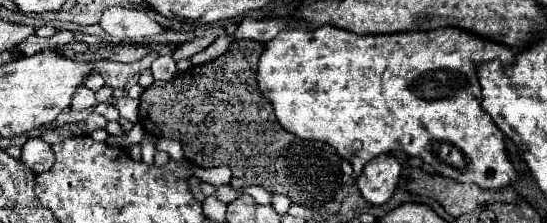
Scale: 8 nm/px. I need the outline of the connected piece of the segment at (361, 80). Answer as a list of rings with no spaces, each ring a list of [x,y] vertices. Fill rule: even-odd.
[[[322,25],[318,29],[306,31],[306,29],[284,29],[280,31],[272,41],[266,43],[264,53],[260,55],[260,65],[258,65],[258,85],[260,91],[272,101],[276,119],[280,121],[286,131],[292,131],[300,139],[316,139],[332,145],[340,157],[350,161],[354,173],[350,181],[356,181],[358,175],[362,173],[364,165],[372,161],[374,157],[382,153],[394,153],[394,151],[404,151],[406,155],[420,157],[424,163],[432,165],[440,175],[456,179],[460,183],[476,183],[478,187],[484,189],[494,189],[500,191],[516,181],[516,171],[508,159],[506,153],[506,143],[504,143],[504,133],[492,123],[490,115],[484,113],[482,109],[482,95],[480,95],[480,83],[478,83],[478,63],[484,61],[494,61],[500,59],[502,65],[512,65],[516,53],[510,47],[504,47],[496,41],[482,39],[478,35],[472,35],[468,31],[460,31],[458,27],[444,27],[444,29],[434,29],[434,31],[402,31],[402,33],[384,33],[384,35],[358,35],[346,29],[336,29],[332,25]]]

